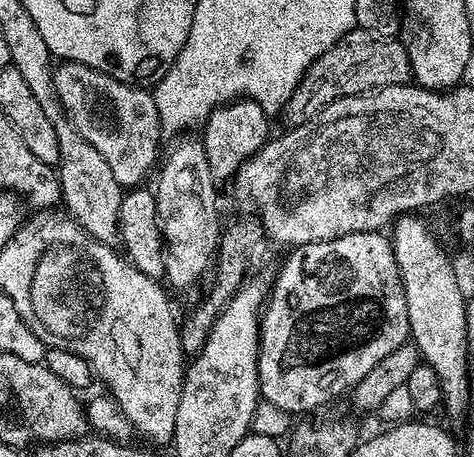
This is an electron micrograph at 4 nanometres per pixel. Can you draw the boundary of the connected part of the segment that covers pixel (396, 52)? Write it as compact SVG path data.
M354 29L333 47L326 49L326 53L322 53L322 57L318 57L318 61L314 61L314 65L306 69L298 89L294 89L290 101L286 101L282 112L285 123L283 126L291 129L308 122L311 116L318 114L326 104L333 103L335 99L366 95L369 91L407 83L411 79L410 57L399 38Z

